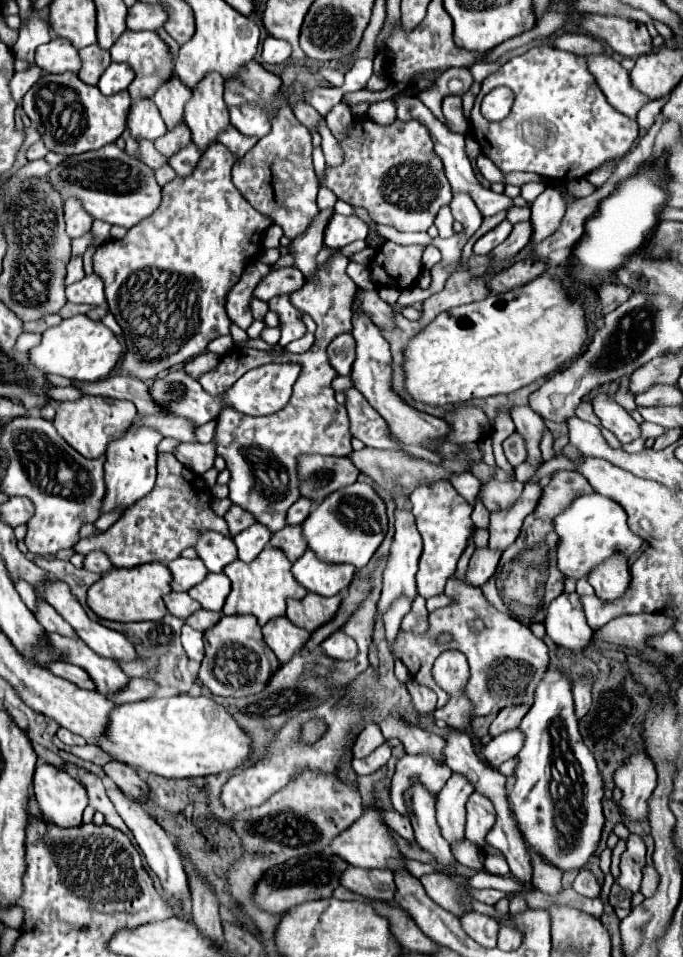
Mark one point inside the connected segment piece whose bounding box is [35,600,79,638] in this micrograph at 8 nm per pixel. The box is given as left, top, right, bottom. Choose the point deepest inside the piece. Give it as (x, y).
(49, 618)

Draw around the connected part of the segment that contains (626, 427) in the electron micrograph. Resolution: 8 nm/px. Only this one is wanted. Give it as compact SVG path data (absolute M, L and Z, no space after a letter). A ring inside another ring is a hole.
M597 394L591 404L601 424L609 432L613 432L621 444L633 442L635 438L639 438L639 424L609 394Z

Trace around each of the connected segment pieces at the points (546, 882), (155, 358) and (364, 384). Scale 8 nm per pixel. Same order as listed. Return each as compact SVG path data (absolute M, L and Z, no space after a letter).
M527 850L531 854L531 866L533 866L533 886L539 888L545 894L557 894L561 890L561 870L555 870L555 866L547 866L535 850Z
M211 144L199 164L195 166L195 170L187 176L187 178L173 178L171 182L167 182L163 186L163 202L161 206L155 210L155 214L151 218L147 218L145 222L137 224L135 228L131 228L125 238L121 240L113 240L113 242L105 242L97 248L95 256L93 256L93 270L103 278L105 282L105 298L107 298L107 304L109 304L109 310L111 314L115 316L115 320L119 322L119 326L123 328L123 338L125 338L125 346L127 346L127 352L123 356L123 362L119 364L121 370L127 370L131 376L139 378L139 380L151 380L155 376L159 376L161 372L165 372L167 368L171 368L173 364L181 364L181 362L187 362L191 358L195 358L197 354L203 354L207 352L207 344L219 336L225 336L225 334L231 334L231 320L225 312L225 294L227 290L233 286L233 280L239 280L241 272L245 270L247 264L255 262L259 258L262 246L262 235L273 222L271 218L267 218L265 214L259 214L245 198L241 198L241 192L233 186L231 182L231 166L235 164L235 154L231 154L223 144Z
M353 308L353 330L351 334L357 340L357 360L353 364L353 382L359 392L365 394L369 404L385 418L385 422L391 426L391 432L405 444L415 444L415 446L427 446L431 440L443 440L443 436L449 434L449 426L431 414L419 412L417 408L409 406L397 392L391 388L391 378L393 378L393 368L391 368L391 352L389 352L389 342L383 338L381 330L357 308Z

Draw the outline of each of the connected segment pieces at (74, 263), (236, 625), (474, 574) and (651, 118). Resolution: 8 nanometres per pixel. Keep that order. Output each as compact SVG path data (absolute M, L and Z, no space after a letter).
M71 256L69 264L67 264L67 280L65 280L65 284L69 286L73 282L79 282L83 276L85 276L85 272L83 272L81 256Z
M223 616L215 626L211 626L211 630L203 632L203 640L205 658L201 662L199 680L215 696L243 698L259 694L263 686L267 686L273 674L275 656L263 642L261 628L255 616Z
M477 546L473 556L471 556L471 562L469 562L467 582L471 582L473 586L485 584L493 576L499 558L501 558L499 550L491 550L489 546L485 546L485 548Z
M665 98L647 102L647 104L639 110L639 114L637 114L637 124L639 124L639 128L643 128L643 130L651 128L651 124L655 122L655 116L661 112L661 108L663 108L663 104L665 104L665 102L667 102Z

